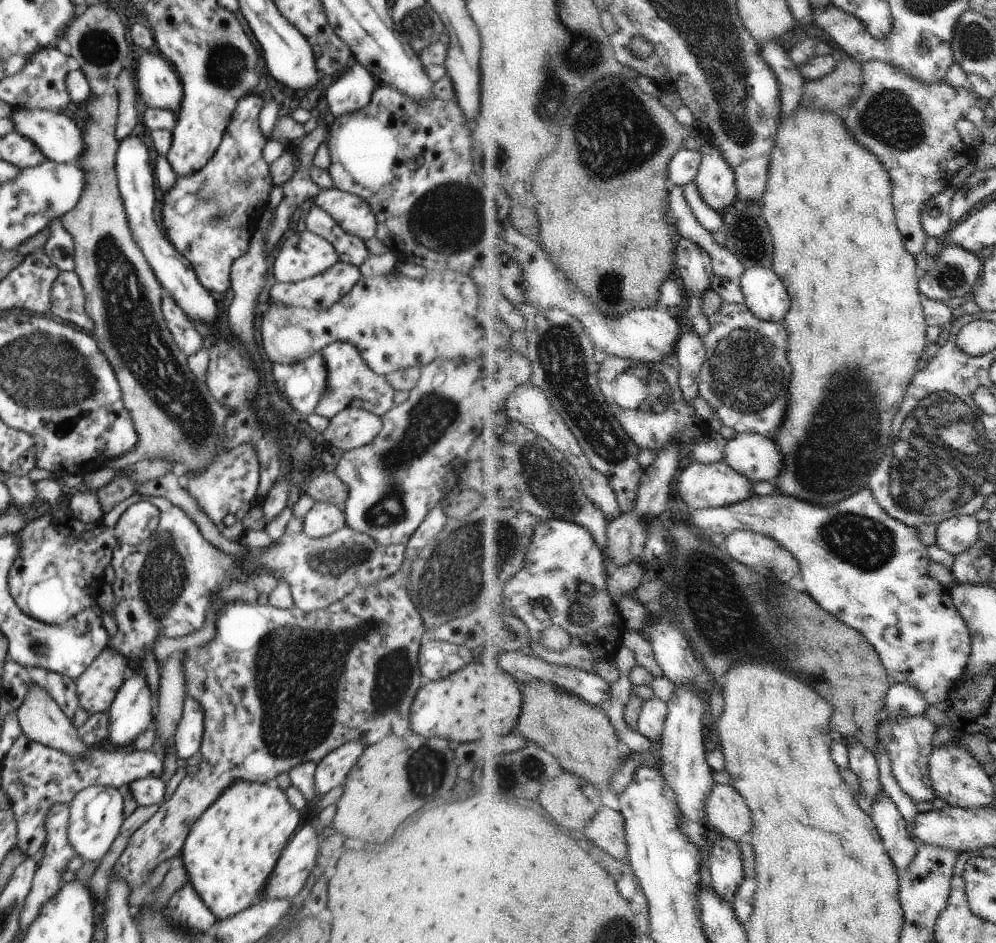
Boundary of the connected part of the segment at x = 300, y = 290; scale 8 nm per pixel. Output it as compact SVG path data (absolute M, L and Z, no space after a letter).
M339 260L334 266L312 278L292 284L276 282L270 289L268 302L278 306L295 306L323 311L330 309L342 296L346 296L362 277L359 266Z

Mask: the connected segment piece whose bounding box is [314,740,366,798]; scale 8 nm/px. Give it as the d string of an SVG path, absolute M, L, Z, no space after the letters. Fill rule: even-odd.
M348 740L340 748L332 750L316 767L314 776L314 790L316 796L326 796L330 790L345 784L348 772L356 766L365 750L362 740Z

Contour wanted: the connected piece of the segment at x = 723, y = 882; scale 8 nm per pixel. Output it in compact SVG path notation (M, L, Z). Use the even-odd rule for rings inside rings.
M722 836L714 850L708 853L708 864L711 868L713 888L720 898L732 902L736 906L738 892L746 880L742 848L729 836Z

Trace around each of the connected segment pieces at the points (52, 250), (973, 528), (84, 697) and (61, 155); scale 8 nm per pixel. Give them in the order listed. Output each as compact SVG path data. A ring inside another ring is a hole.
M56 218L48 228L50 228L50 238L48 238L43 252L48 255L50 262L56 266L58 272L75 272L72 236L64 230L60 218Z
M954 516L937 527L936 545L955 558L978 541L980 524L975 516Z
M112 648L104 649L75 680L79 706L90 714L107 712L128 675L128 660Z
M12 108L11 111L8 116L14 122L14 132L18 132L20 136L34 142L40 148L40 152L44 154L44 158L59 163L78 164L82 154L88 150L84 136L82 136L82 130L63 113L40 108L32 110L30 108Z

